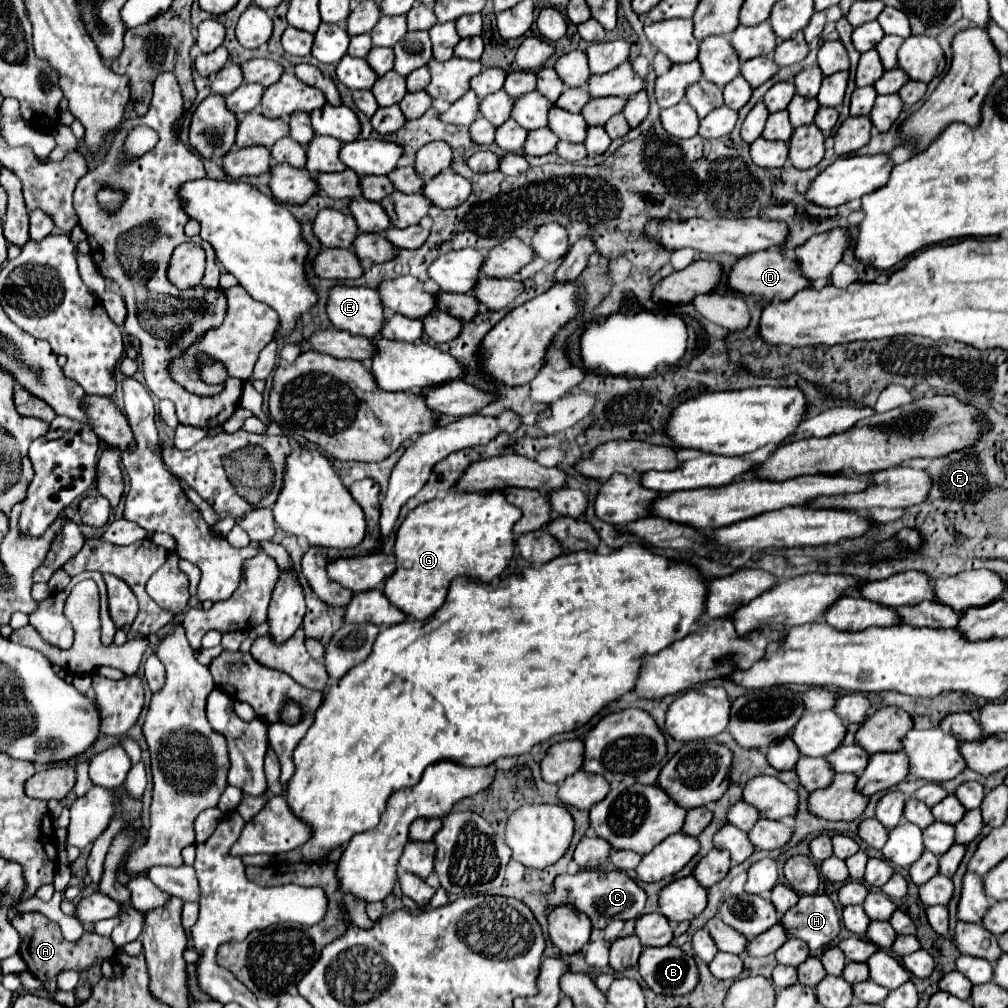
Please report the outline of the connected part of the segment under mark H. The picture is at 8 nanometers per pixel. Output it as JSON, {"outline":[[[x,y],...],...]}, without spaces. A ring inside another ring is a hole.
{"outline":[[[800,895],[796,907],[782,913],[778,923],[788,927],[790,939],[804,939],[810,951],[828,945],[840,931],[840,917],[828,895]]]}

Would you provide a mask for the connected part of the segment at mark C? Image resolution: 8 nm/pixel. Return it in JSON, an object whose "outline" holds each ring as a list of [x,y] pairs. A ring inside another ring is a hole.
{"outline":[[[584,869],[574,875],[570,873],[558,875],[552,883],[552,889],[546,893],[546,903],[548,907],[568,903],[576,911],[588,915],[594,929],[604,929],[614,919],[620,919],[620,921],[636,919],[646,905],[646,893],[636,885],[636,881],[626,877],[622,871],[608,873],[600,869]]]}

